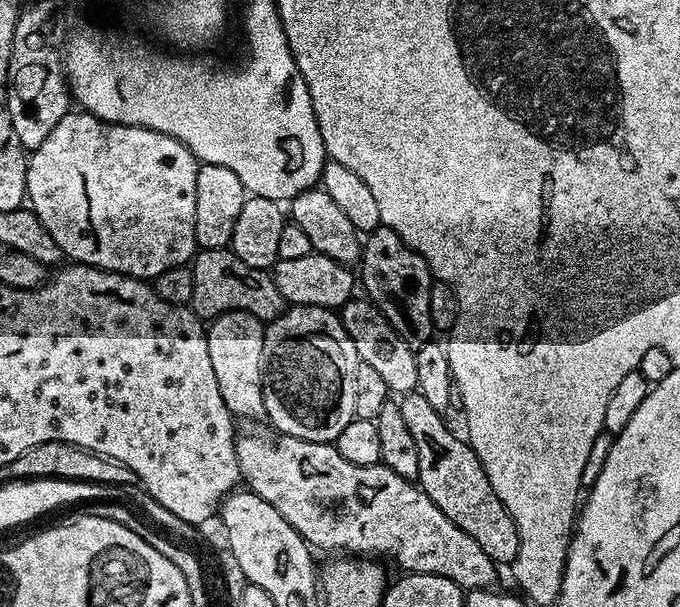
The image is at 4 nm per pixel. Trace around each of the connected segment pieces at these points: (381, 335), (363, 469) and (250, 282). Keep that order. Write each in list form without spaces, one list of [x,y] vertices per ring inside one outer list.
[[[367,298],[347,300],[338,309],[338,315],[346,334],[350,334],[350,342],[354,342],[354,350],[358,350],[361,364],[371,366],[386,382],[389,393],[403,394],[416,391],[418,382],[418,362],[413,345],[396,333],[394,326],[386,322],[386,318],[376,309],[376,305]]]
[[[264,432],[237,435],[236,453],[243,483],[254,494],[270,502],[270,506],[274,506],[274,510],[278,510],[278,514],[282,514],[282,518],[286,518],[286,522],[290,522],[290,526],[294,526],[298,535],[313,549],[325,548],[332,552],[328,554],[351,554],[356,558],[365,554],[372,558],[389,556],[398,567],[404,568],[400,570],[405,573],[438,574],[450,578],[450,582],[465,590],[488,590],[495,585],[492,583],[498,571],[496,561],[481,550],[470,534],[458,530],[458,526],[454,526],[454,522],[430,502],[419,483],[404,480],[382,463],[354,466],[354,462],[346,462],[346,458],[338,454],[335,443],[319,444],[283,434],[272,436]]]
[[[231,247],[197,251],[190,267],[193,274],[193,296],[190,307],[200,317],[201,321],[211,322],[217,316],[227,312],[245,312],[246,314],[254,314],[254,318],[259,320],[271,322],[286,311],[286,302],[274,282],[271,271],[246,266],[246,262],[242,262],[242,258],[238,258],[238,254],[234,254]]]

